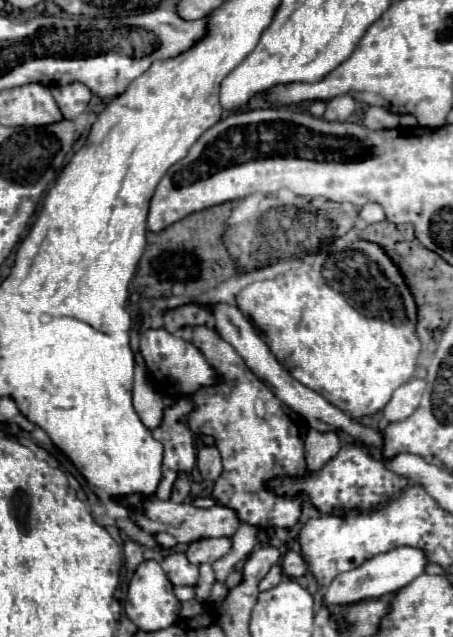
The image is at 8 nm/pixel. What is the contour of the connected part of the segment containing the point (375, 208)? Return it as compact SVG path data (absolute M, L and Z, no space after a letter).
M367 203L367 205L361 209L359 217L361 217L363 221L367 221L367 223L385 221L385 213L383 213L383 207L381 207L379 203Z

